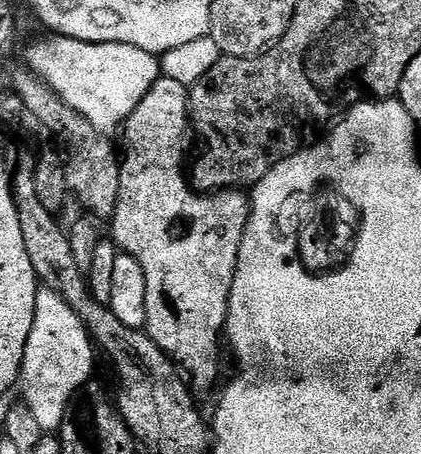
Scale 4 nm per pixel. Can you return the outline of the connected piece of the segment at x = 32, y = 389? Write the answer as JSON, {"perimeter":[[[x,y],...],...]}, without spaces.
{"perimeter":[[[48,289],[38,290],[35,321],[31,325],[31,337],[27,337],[19,391],[21,387],[25,394],[24,406],[35,413],[42,432],[60,432],[65,410],[77,392],[94,378],[93,355],[95,356],[95,344],[75,309],[71,309],[71,305],[67,305],[59,293]]]}

